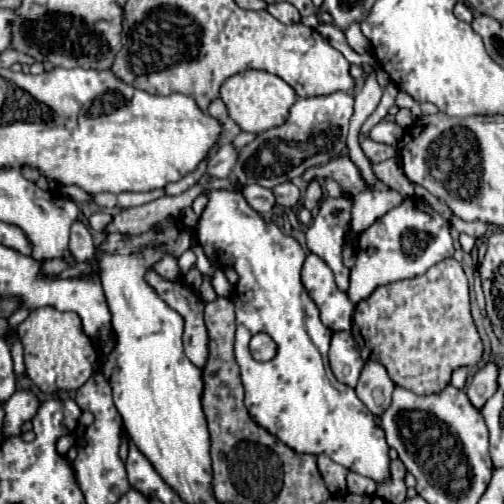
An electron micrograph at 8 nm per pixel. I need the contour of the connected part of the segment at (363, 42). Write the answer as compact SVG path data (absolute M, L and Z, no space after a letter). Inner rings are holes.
M352 24L352 28L348 28L344 34L346 34L348 44L350 44L352 50L356 50L358 54L364 54L368 50L368 38L362 34L358 24Z

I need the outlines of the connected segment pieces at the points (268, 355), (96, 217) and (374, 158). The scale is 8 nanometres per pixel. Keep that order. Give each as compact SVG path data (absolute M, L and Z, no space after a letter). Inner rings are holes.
M256 334L250 340L250 354L254 360L272 360L276 356L276 342L268 334Z
M96 212L96 214L92 214L92 216L88 218L88 222L90 222L92 230L96 230L96 232L106 232L106 226L112 222L112 216L106 214L106 212Z
M370 138L362 140L362 150L364 150L364 154L368 156L368 160L374 162L374 164L378 164L378 162L382 162L382 160L388 160L388 158L396 156L396 150L394 150L392 146L378 144L378 142L370 140Z

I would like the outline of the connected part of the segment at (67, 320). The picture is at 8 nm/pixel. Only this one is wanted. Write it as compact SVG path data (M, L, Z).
M36 308L18 326L18 336L24 346L24 364L30 380L44 392L78 390L98 366L94 344L82 330L82 320L76 312L58 312L56 308Z

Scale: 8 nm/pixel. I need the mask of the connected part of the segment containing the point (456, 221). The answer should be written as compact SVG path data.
M452 216L452 226L454 226L458 232L466 232L466 234L470 234L470 236L476 238L476 240L480 240L480 238L486 236L486 224L484 224L484 222L464 222L464 220Z

